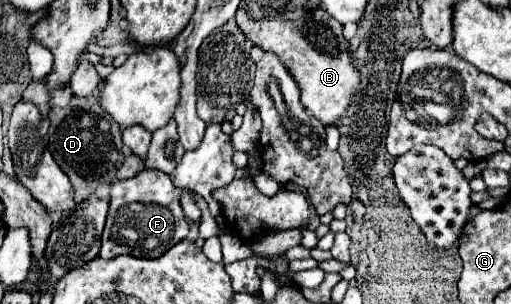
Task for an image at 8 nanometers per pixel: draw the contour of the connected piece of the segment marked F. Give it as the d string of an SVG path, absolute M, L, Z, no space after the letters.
M144 168L128 180L112 184L110 210L102 234L100 258L130 254L136 258L158 258L188 234L188 222L180 208L180 198L168 174Z

